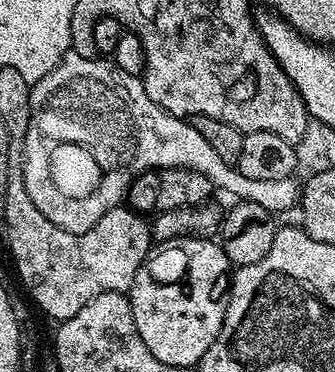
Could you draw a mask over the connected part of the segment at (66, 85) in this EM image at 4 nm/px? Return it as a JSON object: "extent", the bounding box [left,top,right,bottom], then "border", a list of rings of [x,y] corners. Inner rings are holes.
{"extent":[19,53,301,233],"border":[[[74,53],[64,55],[63,62],[58,63],[49,74],[41,77],[41,81],[33,84],[30,91],[30,127],[26,137],[21,141],[23,153],[19,174],[25,185],[27,196],[33,205],[52,221],[58,228],[66,232],[77,233],[91,231],[93,225],[99,223],[101,217],[113,208],[122,204],[123,195],[137,176],[151,170],[164,171],[169,168],[183,167],[186,171],[196,171],[204,175],[216,192],[224,191],[236,200],[253,202],[261,208],[272,212],[287,211],[298,204],[301,199],[301,183],[295,177],[283,180],[259,181],[256,178],[245,177],[237,166],[221,161],[221,156],[205,142],[205,137],[193,129],[186,118],[170,115],[165,109],[158,107],[146,95],[140,76],[130,76],[125,69],[117,69],[114,61],[103,57],[79,57]],[[57,144],[79,144],[90,149],[96,161],[105,165],[100,177],[100,183],[91,194],[81,198],[65,198],[57,195],[57,189],[50,177],[48,162]]]}

